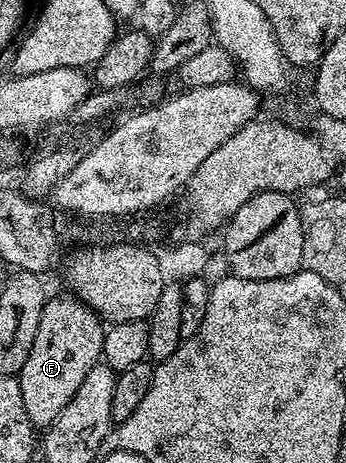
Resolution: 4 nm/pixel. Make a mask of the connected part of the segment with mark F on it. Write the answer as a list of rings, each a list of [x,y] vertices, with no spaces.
[[[72,293],[46,298],[45,312],[39,321],[39,333],[35,333],[35,345],[23,361],[21,374],[17,376],[19,389],[23,391],[23,406],[34,428],[45,429],[67,409],[67,401],[75,397],[83,377],[102,358],[101,350],[107,330],[106,324],[93,308]]]

